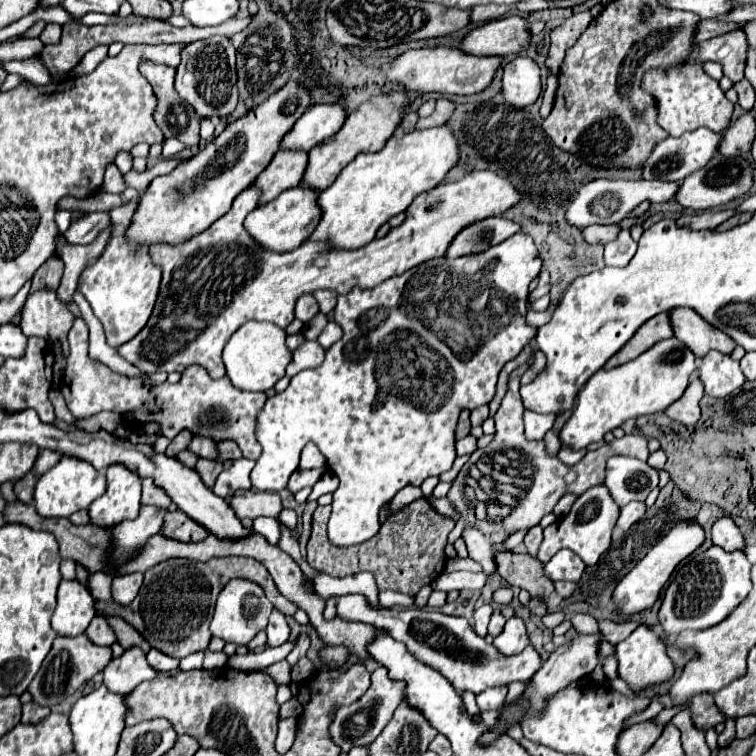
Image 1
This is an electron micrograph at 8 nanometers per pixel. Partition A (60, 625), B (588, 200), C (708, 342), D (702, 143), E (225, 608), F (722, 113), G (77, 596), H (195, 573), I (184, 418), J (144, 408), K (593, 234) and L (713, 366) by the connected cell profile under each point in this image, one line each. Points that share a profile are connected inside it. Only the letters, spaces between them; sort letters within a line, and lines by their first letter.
A G
B
C
D
E
F
H
I J
K
L

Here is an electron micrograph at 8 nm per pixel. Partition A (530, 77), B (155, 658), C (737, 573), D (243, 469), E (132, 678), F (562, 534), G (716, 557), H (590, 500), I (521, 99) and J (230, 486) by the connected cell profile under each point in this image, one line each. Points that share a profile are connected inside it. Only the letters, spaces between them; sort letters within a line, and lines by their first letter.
A I
B
C G
D J
E
F H

